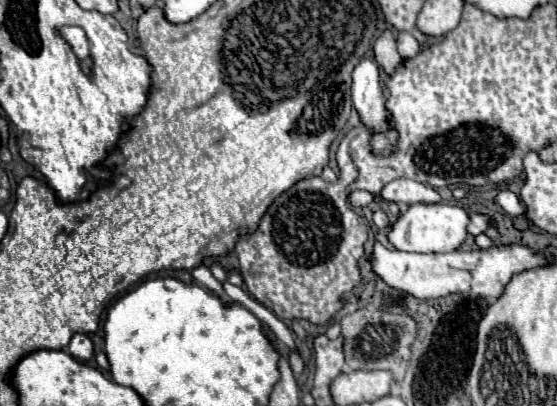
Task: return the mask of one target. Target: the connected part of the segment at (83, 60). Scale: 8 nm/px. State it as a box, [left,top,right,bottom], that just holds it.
[58,26,92,74]

